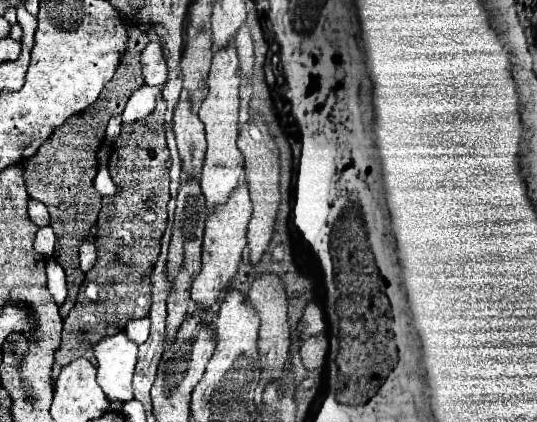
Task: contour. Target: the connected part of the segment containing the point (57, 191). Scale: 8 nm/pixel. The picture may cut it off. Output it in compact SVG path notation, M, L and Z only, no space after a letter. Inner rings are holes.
M127 22L127 30L129 30L129 42L127 42L127 52L125 58L121 60L121 66L117 68L117 74L113 76L111 82L105 84L105 90L101 92L101 96L97 98L97 102L93 106L87 106L81 114L75 114L73 118L67 118L65 124L61 124L47 140L45 144L41 144L41 148L37 150L37 154L33 154L33 158L29 158L25 164L25 184L27 184L27 192L31 198L41 200L51 214L51 228L55 230L57 236L57 244L55 244L55 258L57 262L61 262L65 274L67 274L67 300L61 306L61 318L65 320L71 312L71 308L77 302L77 292L85 280L83 270L79 268L79 246L81 242L87 238L89 230L95 226L97 222L97 214L101 210L101 196L93 186L93 178L97 174L97 150L105 140L105 128L107 122L121 114L129 94L143 84L143 74L141 74L141 62L139 56L143 52L143 48L149 42L149 36L135 24Z

